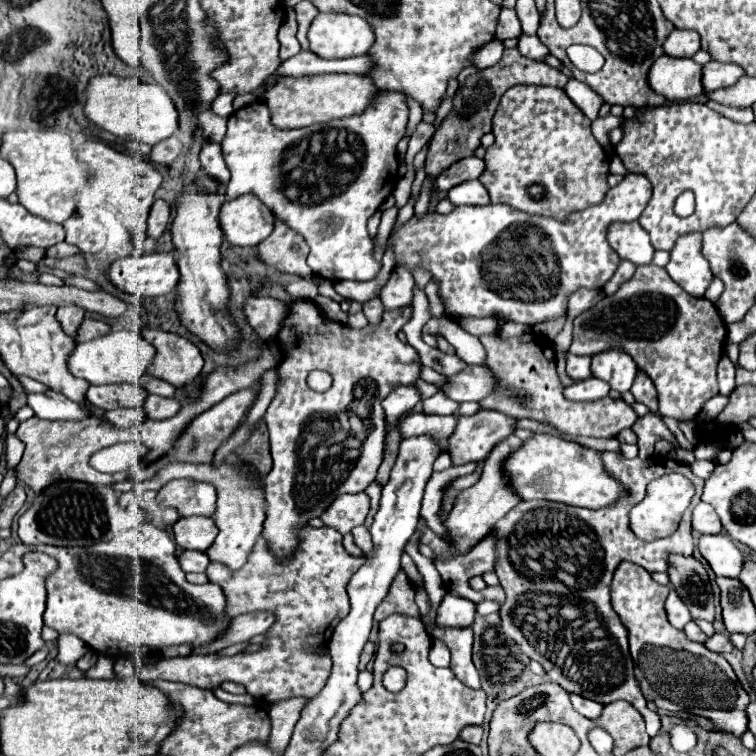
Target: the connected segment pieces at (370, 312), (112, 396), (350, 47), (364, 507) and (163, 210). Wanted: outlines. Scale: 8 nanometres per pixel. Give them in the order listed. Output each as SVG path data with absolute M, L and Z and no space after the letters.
M376 298L376 300L370 300L370 302L364 306L364 314L366 314L370 326L380 324L380 320L382 320L382 304L380 304L380 300L378 300L378 298Z
M108 384L108 386L90 386L86 392L86 400L100 410L112 410L112 408L120 408L120 406L132 406L138 408L140 406L140 398L142 402L146 400L148 392L140 386L132 386L132 384Z
M318 14L308 30L310 52L326 60L362 56L374 42L366 20L350 14Z
M358 492L356 496L338 496L320 520L326 526L336 528L340 534L350 532L354 526L364 524L370 510L370 498L366 492Z
M156 200L150 208L150 216L148 216L148 238L152 240L158 240L166 226L168 226L168 220L170 220L170 208L164 200Z

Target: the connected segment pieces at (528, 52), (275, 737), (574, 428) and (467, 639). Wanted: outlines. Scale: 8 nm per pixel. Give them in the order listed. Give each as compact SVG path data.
M526 34L518 38L518 50L522 56L530 60L540 60L540 62L544 62L546 56L550 54L548 48L538 40L538 36L526 36Z
M290 698L290 700L270 704L268 714L272 720L272 734L268 738L268 748L272 748L272 752L286 750L288 740L292 736L292 730L296 726L306 702L308 702L306 698Z
M498 334L480 336L486 348L486 366L500 378L500 388L482 400L482 408L498 410L514 418L530 418L536 422L552 424L560 434L570 436L592 436L592 438L616 438L618 432L630 428L636 422L636 412L622 400L612 400L610 396L594 402L572 402L564 392L564 384L556 372L556 352L550 340L536 334L524 334L510 340L500 340Z
M434 624L432 628L432 638L442 640L450 654L452 654L452 662L450 662L450 670L456 674L456 678L466 684L468 688L478 690L480 688L480 676L476 672L476 666L472 664L472 628L440 628L438 624Z

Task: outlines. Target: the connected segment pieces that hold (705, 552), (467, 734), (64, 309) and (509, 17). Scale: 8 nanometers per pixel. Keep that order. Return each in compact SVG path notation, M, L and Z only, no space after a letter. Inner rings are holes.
M726 534L702 536L698 540L698 550L706 558L716 576L736 578L740 574L744 556Z
M468 726L468 728L464 728L464 730L460 732L460 738L466 740L466 742L478 744L480 738L482 738L482 726Z
M76 304L60 306L60 308L58 308L56 318L60 320L62 330L64 330L68 336L74 336L76 328L80 326L80 322L82 322L82 318L84 318L84 308L78 308Z
M502 8L500 18L498 18L498 28L496 28L496 38L498 40L506 40L506 38L518 38L522 34L520 28L520 20L516 16L514 10Z

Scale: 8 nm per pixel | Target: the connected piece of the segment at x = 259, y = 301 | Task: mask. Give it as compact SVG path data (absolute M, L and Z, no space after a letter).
M248 298L246 316L250 318L250 324L260 334L262 340L270 340L278 334L282 320L288 314L288 304L278 298Z

